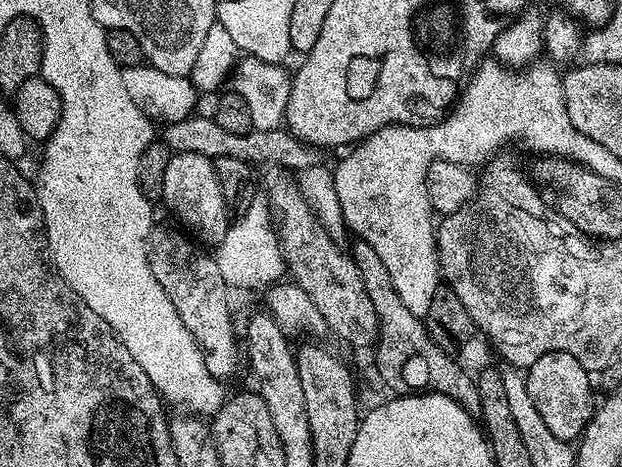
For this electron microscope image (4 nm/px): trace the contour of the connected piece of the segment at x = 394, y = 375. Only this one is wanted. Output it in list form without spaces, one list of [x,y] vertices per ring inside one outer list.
[[[359,240],[356,243],[355,250],[353,249],[353,257],[357,268],[361,272],[361,280],[365,284],[365,292],[369,292],[369,300],[373,304],[373,312],[377,312],[377,320],[379,321],[379,336],[375,340],[373,353],[375,353],[375,370],[379,373],[380,380],[391,389],[391,392],[399,396],[412,392],[444,394],[453,400],[457,400],[457,404],[461,404],[461,408],[465,408],[465,412],[478,416],[481,412],[481,400],[479,399],[479,388],[476,379],[472,375],[470,378],[451,359],[454,357],[432,340],[424,319],[419,318],[413,312],[409,312],[409,308],[405,308],[405,303],[401,301],[401,296],[397,296],[397,288],[393,288],[393,279],[389,276],[389,271],[385,268],[385,263],[382,262],[381,256],[377,256],[377,252],[373,252],[373,248],[368,242]]]

